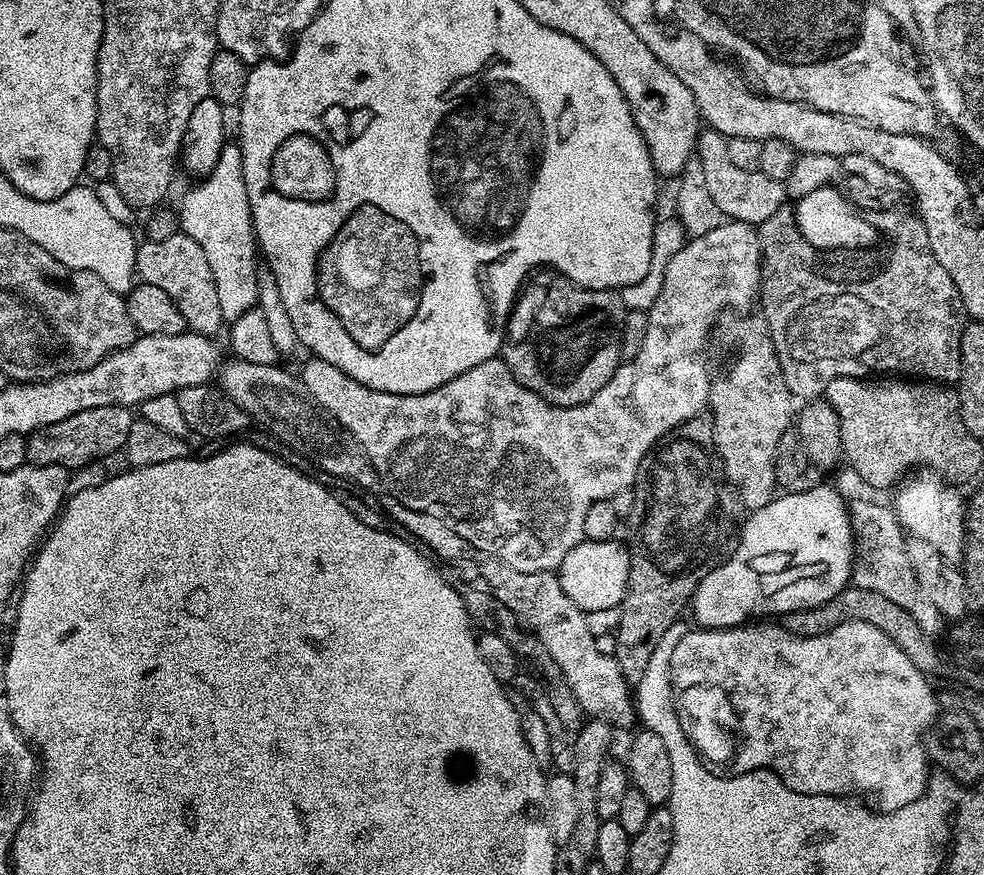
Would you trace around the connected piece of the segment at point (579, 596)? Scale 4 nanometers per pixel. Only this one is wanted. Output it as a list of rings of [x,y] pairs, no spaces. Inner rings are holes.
[[[619,539],[611,540],[581,540],[570,554],[560,563],[558,575],[560,585],[584,613],[596,610],[610,610],[619,608],[620,603],[624,600],[624,595],[628,589],[628,575],[630,574],[630,551],[619,544]]]

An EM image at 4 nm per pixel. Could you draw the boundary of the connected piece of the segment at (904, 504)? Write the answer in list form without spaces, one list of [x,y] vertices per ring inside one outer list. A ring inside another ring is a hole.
[[[916,474],[908,479],[895,489],[897,492],[894,511],[900,520],[900,527],[909,537],[934,546],[934,550],[938,550],[938,554],[942,554],[944,560],[959,561],[964,550],[964,510],[966,507],[962,496],[960,500],[959,494],[956,493],[959,491],[951,483],[941,480],[935,474]]]

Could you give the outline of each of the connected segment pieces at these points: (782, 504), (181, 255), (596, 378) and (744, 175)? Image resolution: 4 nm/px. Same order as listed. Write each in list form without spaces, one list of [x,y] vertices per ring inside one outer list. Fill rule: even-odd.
[[[820,484],[817,486],[809,486],[801,492],[784,492],[777,495],[769,504],[755,509],[751,513],[752,516],[744,524],[744,529],[740,532],[740,541],[736,544],[736,549],[732,552],[732,557],[728,561],[717,563],[710,574],[706,574],[706,578],[702,578],[702,582],[696,588],[696,593],[692,595],[690,601],[691,619],[697,620],[701,629],[709,628],[739,628],[751,621],[753,618],[779,618],[788,612],[794,610],[806,610],[814,606],[822,606],[822,602],[830,602],[830,598],[834,598],[834,594],[838,594],[843,588],[849,587],[852,579],[852,557],[854,555],[854,541],[852,539],[852,523],[848,517],[848,504],[843,500],[834,489],[828,484]]]
[[[183,231],[175,232],[162,242],[145,239],[136,249],[136,275],[143,283],[158,286],[174,298],[174,306],[182,310],[185,325],[191,331],[203,336],[215,337],[220,327],[225,327],[222,309],[218,307],[218,286],[214,286],[214,274],[202,246],[194,238],[184,235]]]
[[[570,279],[566,282],[566,298],[560,298],[558,294],[552,294],[552,296],[556,304],[560,302],[558,306],[564,306],[564,310],[560,312],[568,312],[568,314],[550,314],[552,322],[548,322],[548,330],[542,330],[542,332],[534,330],[536,336],[532,338],[532,344],[522,346],[522,350],[520,346],[502,346],[502,359],[504,365],[512,371],[514,378],[522,386],[526,386],[554,406],[569,408],[586,402],[598,390],[602,390],[602,386],[610,382],[616,367],[622,362],[620,334],[624,331],[626,309],[619,291],[610,288],[606,290],[583,288]],[[564,300],[572,304],[566,304]],[[550,334],[554,336],[552,344],[556,344],[554,352],[544,350],[550,344],[548,342]]]
[[[705,127],[696,140],[694,157],[702,164],[703,175],[706,177],[707,189],[714,198],[721,214],[728,220],[737,220],[743,224],[759,226],[770,218],[786,203],[785,181],[766,178],[759,170],[742,170],[728,156],[726,146],[728,137],[713,128]]]

